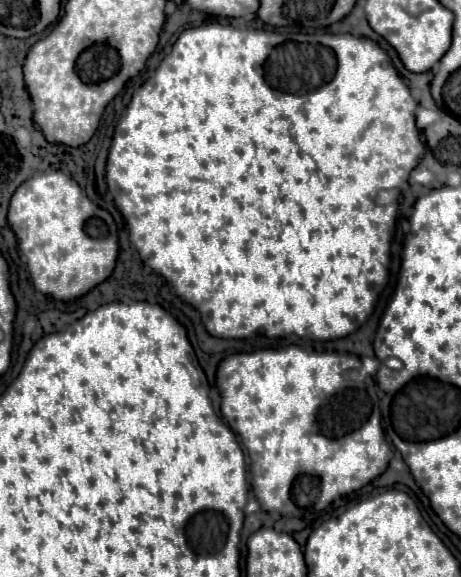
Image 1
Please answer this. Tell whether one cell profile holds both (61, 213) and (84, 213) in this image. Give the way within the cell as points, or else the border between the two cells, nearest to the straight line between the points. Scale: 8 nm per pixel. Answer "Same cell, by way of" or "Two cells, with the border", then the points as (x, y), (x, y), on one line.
Same cell, by way of (73, 215)

